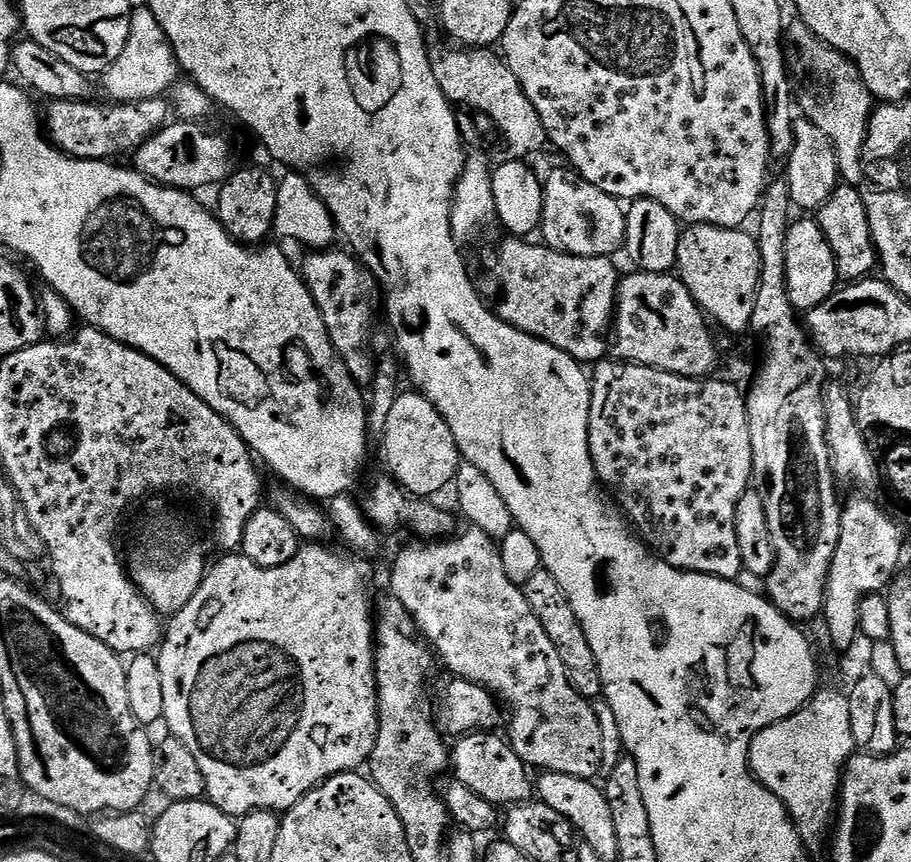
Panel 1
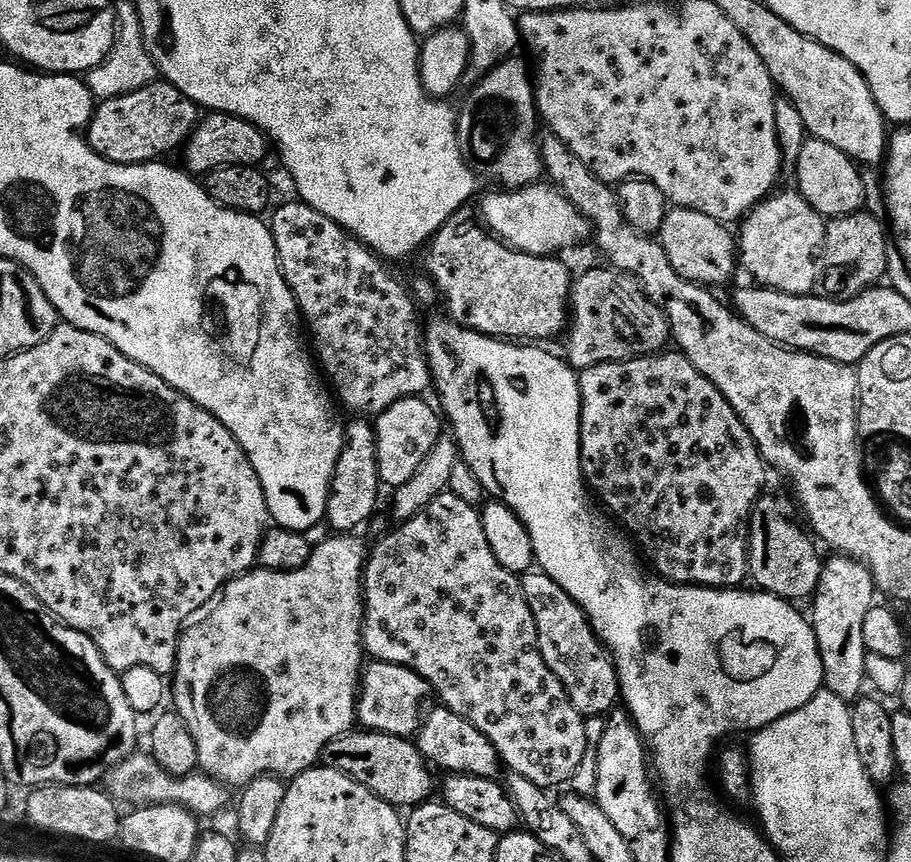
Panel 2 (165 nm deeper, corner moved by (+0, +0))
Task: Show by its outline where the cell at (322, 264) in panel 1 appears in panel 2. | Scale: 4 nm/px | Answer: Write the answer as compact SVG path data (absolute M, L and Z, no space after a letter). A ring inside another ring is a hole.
M295 203L282 205L270 219L276 257L280 260L280 273L296 300L299 315L304 315L308 323L307 339L315 363L330 381L335 399L356 412L352 414L357 417L375 418L394 402L419 397L427 388L429 391L430 373L424 346L417 337L416 340L412 337L416 308L412 305L411 294L388 273L389 265L371 248L310 205Z

